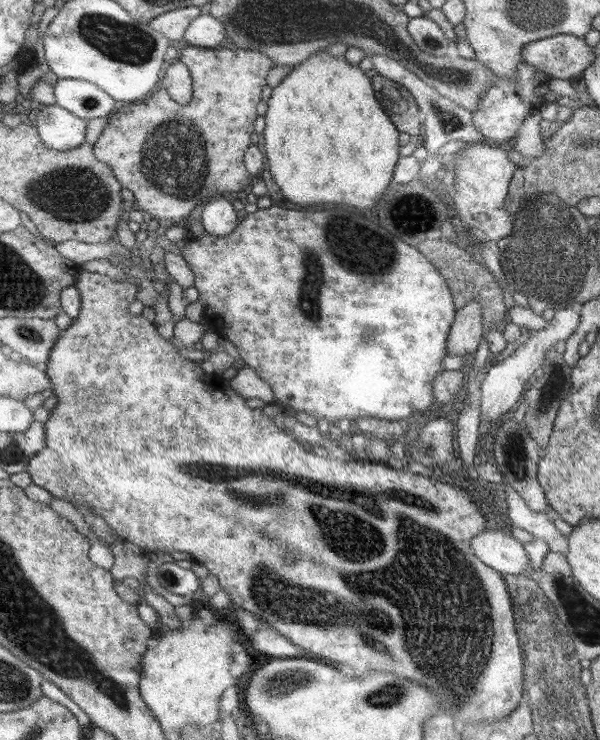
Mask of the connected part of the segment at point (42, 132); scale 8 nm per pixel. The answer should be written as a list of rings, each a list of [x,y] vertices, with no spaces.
[[[56,105],[40,108],[43,110],[39,114],[29,116],[29,121],[48,147],[58,151],[71,150],[84,142],[87,120],[77,118],[77,115]]]

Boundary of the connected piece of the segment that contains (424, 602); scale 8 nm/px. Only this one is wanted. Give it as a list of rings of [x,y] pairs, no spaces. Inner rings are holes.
[[[80,268],[73,285],[81,295],[81,306],[79,315],[72,318],[71,324],[60,332],[60,337],[48,352],[49,360],[44,373],[51,382],[48,392],[52,392],[56,403],[50,410],[49,418],[42,423],[45,433],[44,448],[28,462],[27,471],[33,484],[44,488],[53,498],[61,498],[74,506],[88,506],[92,514],[104,519],[118,538],[129,540],[137,548],[145,549],[145,557],[150,564],[152,561],[149,555],[152,552],[187,552],[192,556],[193,563],[201,564],[209,574],[215,576],[219,588],[227,594],[230,605],[255,614],[265,624],[273,626],[279,634],[285,634],[285,638],[291,640],[295,646],[336,664],[353,668],[353,676],[357,678],[369,672],[391,672],[409,682],[419,682],[433,696],[439,698],[438,708],[443,712],[451,712],[453,722],[495,722],[516,710],[523,694],[523,664],[511,612],[512,606],[501,574],[473,556],[471,540],[472,536],[483,530],[483,516],[479,514],[479,509],[473,506],[469,496],[465,496],[463,489],[455,490],[446,481],[441,483],[433,480],[431,473],[428,477],[410,473],[398,464],[387,464],[385,467],[341,462],[305,452],[297,442],[293,442],[291,436],[281,432],[267,416],[263,416],[261,409],[249,408],[244,398],[233,391],[226,380],[216,374],[205,374],[204,370],[199,370],[195,362],[179,356],[175,344],[163,340],[151,322],[147,322],[143,316],[131,316],[127,312],[127,307],[134,302],[137,295],[133,273],[125,277],[124,281],[120,281],[112,273],[104,275]],[[284,554],[293,558],[291,564],[283,562]]]

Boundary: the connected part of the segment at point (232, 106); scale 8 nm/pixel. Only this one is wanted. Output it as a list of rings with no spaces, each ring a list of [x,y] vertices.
[[[189,45],[181,51],[179,56],[179,62],[182,62],[191,74],[192,78],[192,98],[189,104],[181,106],[181,104],[175,104],[168,98],[166,92],[162,92],[161,89],[154,91],[149,98],[144,99],[138,103],[127,103],[117,111],[109,115],[109,121],[107,126],[101,131],[97,140],[93,144],[93,154],[96,159],[103,164],[106,164],[115,175],[117,182],[121,183],[122,188],[130,190],[132,192],[134,203],[136,203],[141,210],[150,214],[153,219],[170,220],[174,224],[183,220],[197,204],[201,204],[203,200],[209,200],[211,196],[216,194],[229,193],[232,196],[236,192],[245,190],[245,186],[253,183],[253,180],[247,180],[251,178],[247,174],[246,166],[243,166],[245,150],[247,146],[251,144],[249,138],[251,138],[251,132],[253,132],[253,122],[255,122],[255,106],[260,101],[261,89],[266,87],[266,76],[273,68],[273,61],[265,54],[250,51],[241,50],[235,48],[229,48],[222,45],[220,48],[206,49],[198,46]]]

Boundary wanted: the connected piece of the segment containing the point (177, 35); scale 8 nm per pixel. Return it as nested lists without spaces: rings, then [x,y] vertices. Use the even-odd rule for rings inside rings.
[[[189,6],[166,12],[153,18],[147,25],[174,42],[184,38],[189,23],[199,15],[199,7]]]

